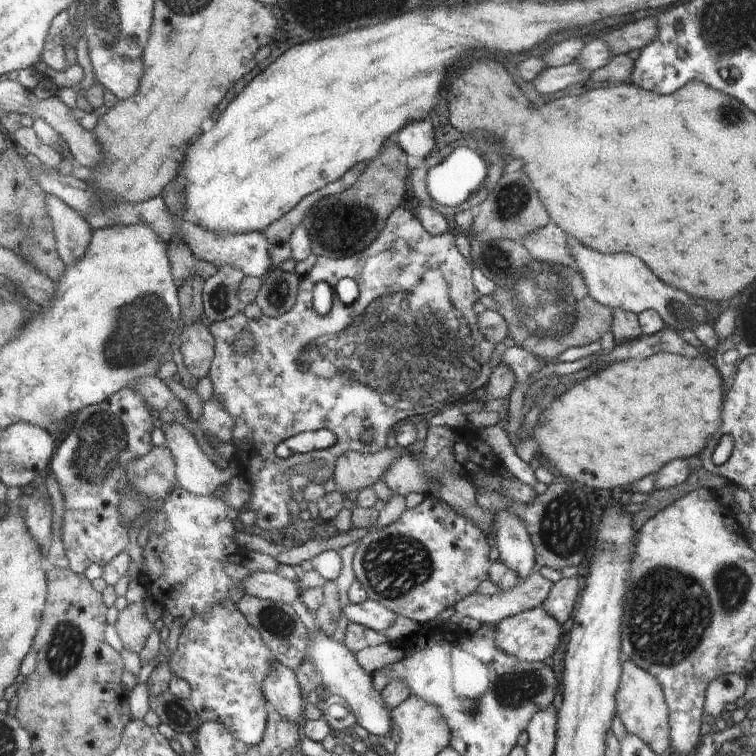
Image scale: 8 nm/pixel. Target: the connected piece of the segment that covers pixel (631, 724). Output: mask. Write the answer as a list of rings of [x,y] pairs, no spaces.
[[[631,660],[623,661],[623,676],[620,679],[618,692],[618,716],[628,734],[639,736],[648,748],[656,754],[667,754],[672,744],[671,713],[668,712],[667,698],[664,696],[663,686],[656,676],[646,672]]]

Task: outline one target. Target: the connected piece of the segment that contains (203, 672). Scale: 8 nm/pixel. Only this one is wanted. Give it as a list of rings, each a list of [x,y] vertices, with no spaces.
[[[222,602],[212,610],[200,612],[190,620],[179,638],[179,647],[170,655],[170,666],[175,676],[180,676],[192,684],[191,700],[196,707],[196,714],[202,722],[220,722],[227,726],[233,738],[247,745],[257,745],[266,734],[266,699],[263,693],[263,681],[272,672],[275,657],[271,648],[264,644],[259,632],[252,628],[247,617],[239,611],[236,604]]]

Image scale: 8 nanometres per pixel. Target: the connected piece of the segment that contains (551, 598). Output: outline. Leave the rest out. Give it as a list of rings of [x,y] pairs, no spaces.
[[[562,577],[552,584],[548,598],[544,601],[542,608],[550,616],[554,616],[559,624],[563,625],[574,614],[578,592],[580,592],[580,584],[576,577]]]

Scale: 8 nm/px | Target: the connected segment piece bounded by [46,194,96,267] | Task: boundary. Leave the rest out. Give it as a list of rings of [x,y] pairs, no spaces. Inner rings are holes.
[[[56,195],[46,198],[50,206],[50,223],[56,226],[57,244],[67,266],[78,264],[90,250],[94,234],[90,221]]]

